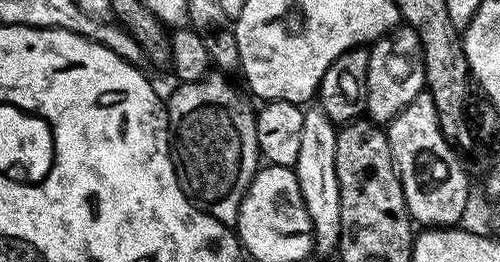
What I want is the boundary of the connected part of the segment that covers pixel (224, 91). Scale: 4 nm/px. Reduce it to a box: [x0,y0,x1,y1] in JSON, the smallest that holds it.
[167,71,259,226]

